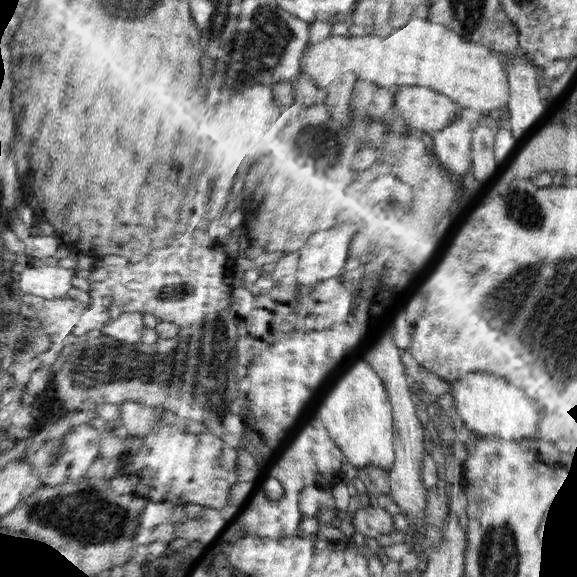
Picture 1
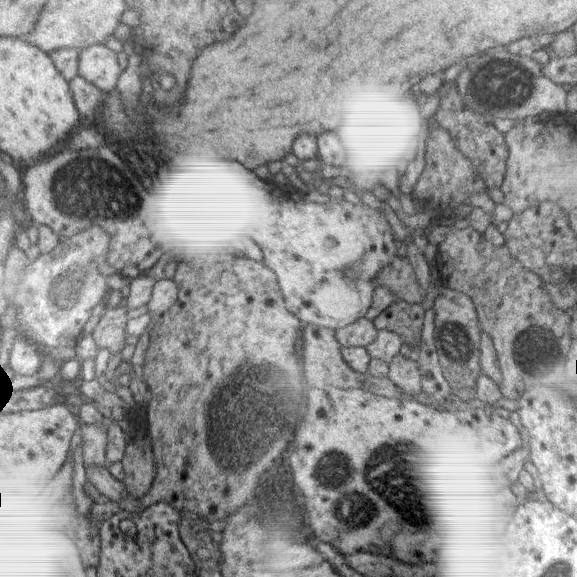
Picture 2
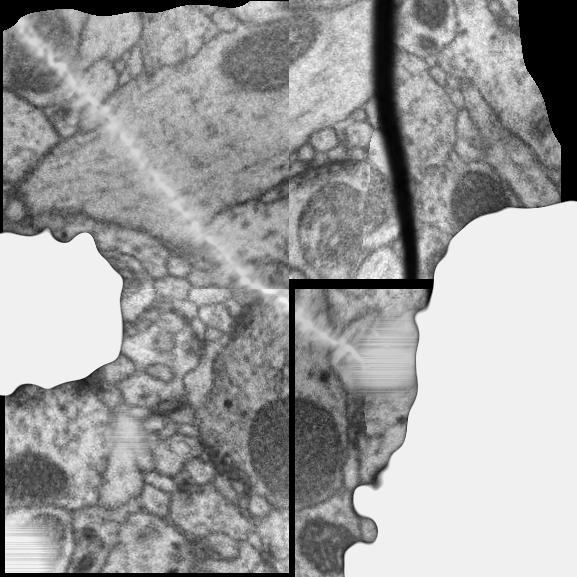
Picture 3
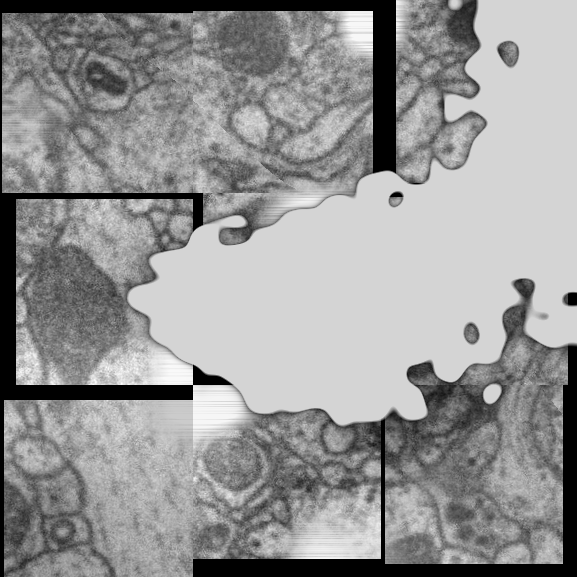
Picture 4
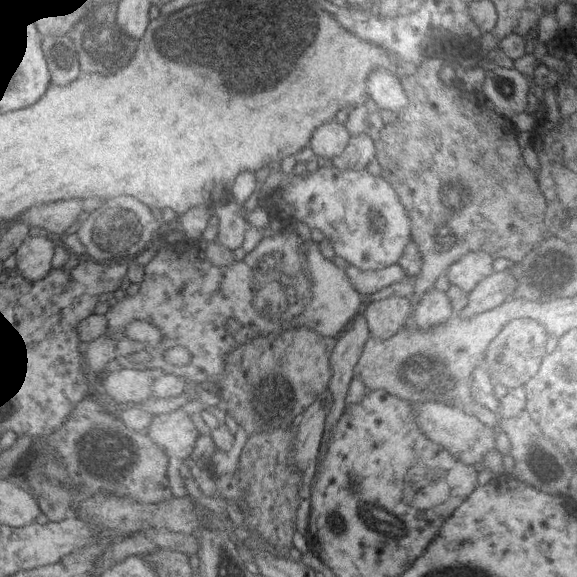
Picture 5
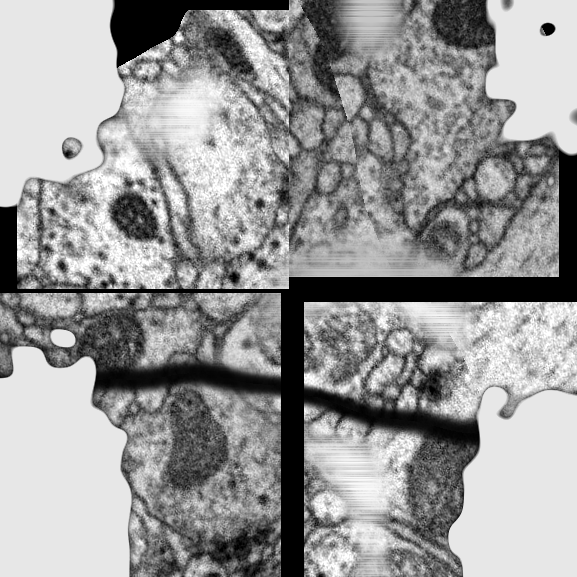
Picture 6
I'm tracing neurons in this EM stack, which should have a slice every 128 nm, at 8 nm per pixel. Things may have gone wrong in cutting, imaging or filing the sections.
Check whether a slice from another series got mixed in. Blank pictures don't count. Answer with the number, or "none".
1

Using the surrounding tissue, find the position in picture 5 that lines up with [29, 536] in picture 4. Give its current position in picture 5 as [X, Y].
[59, 23]

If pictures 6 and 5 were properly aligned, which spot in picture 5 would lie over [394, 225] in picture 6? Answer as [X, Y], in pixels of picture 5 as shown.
[154, 272]

